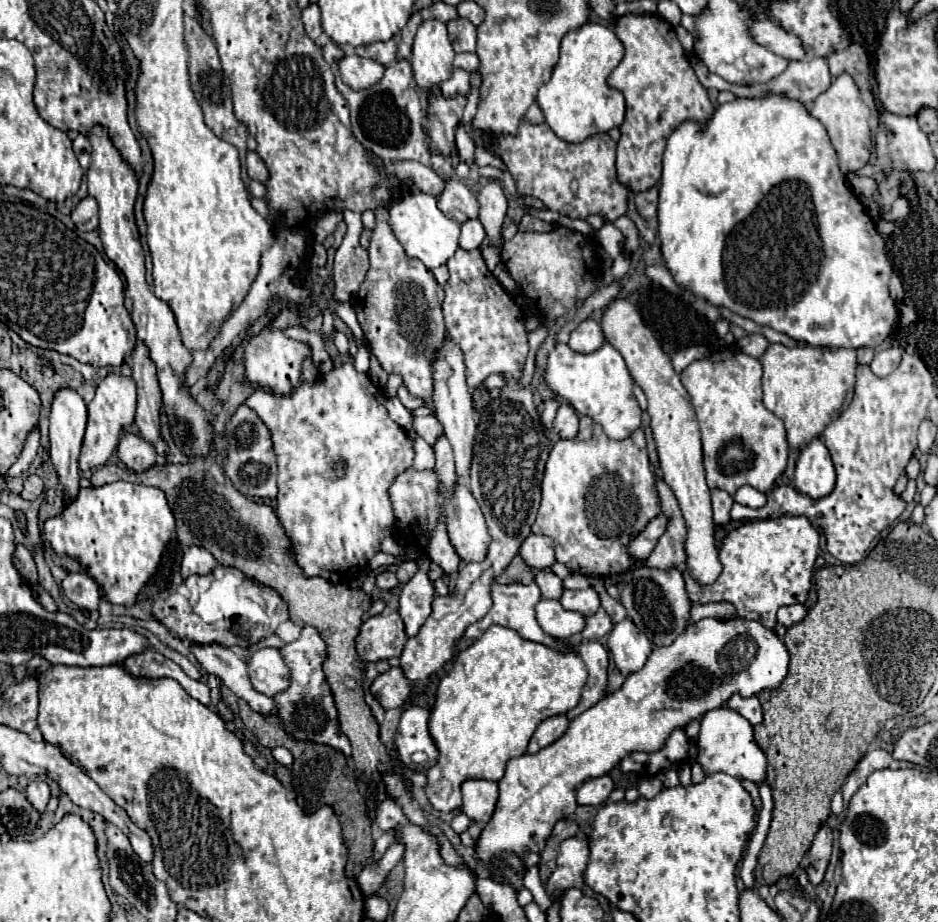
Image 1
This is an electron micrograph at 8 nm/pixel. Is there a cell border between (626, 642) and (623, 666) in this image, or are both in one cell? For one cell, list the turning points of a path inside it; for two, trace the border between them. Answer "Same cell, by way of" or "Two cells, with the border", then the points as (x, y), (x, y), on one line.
Same cell, by way of (618, 650)

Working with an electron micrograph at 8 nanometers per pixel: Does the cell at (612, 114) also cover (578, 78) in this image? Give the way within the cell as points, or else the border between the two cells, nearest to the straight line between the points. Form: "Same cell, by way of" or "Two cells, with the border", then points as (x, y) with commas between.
Same cell, by way of (603, 111)

